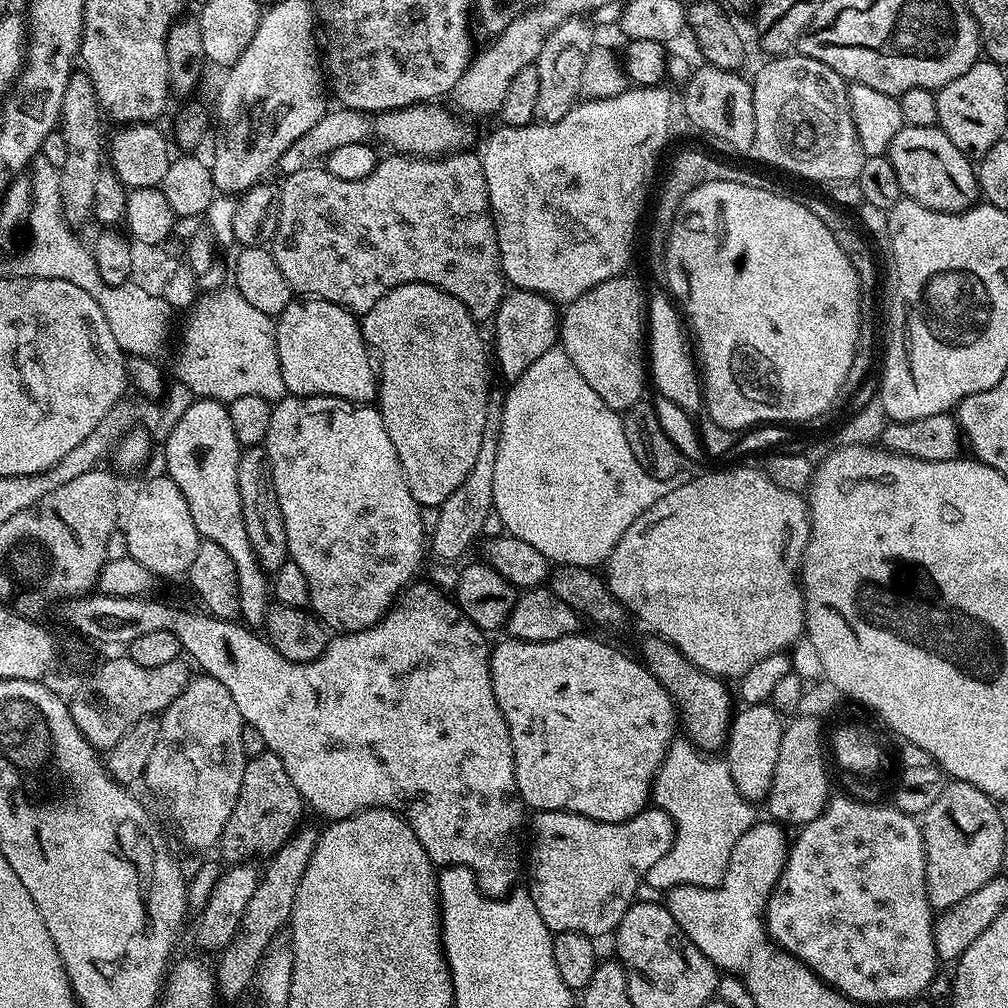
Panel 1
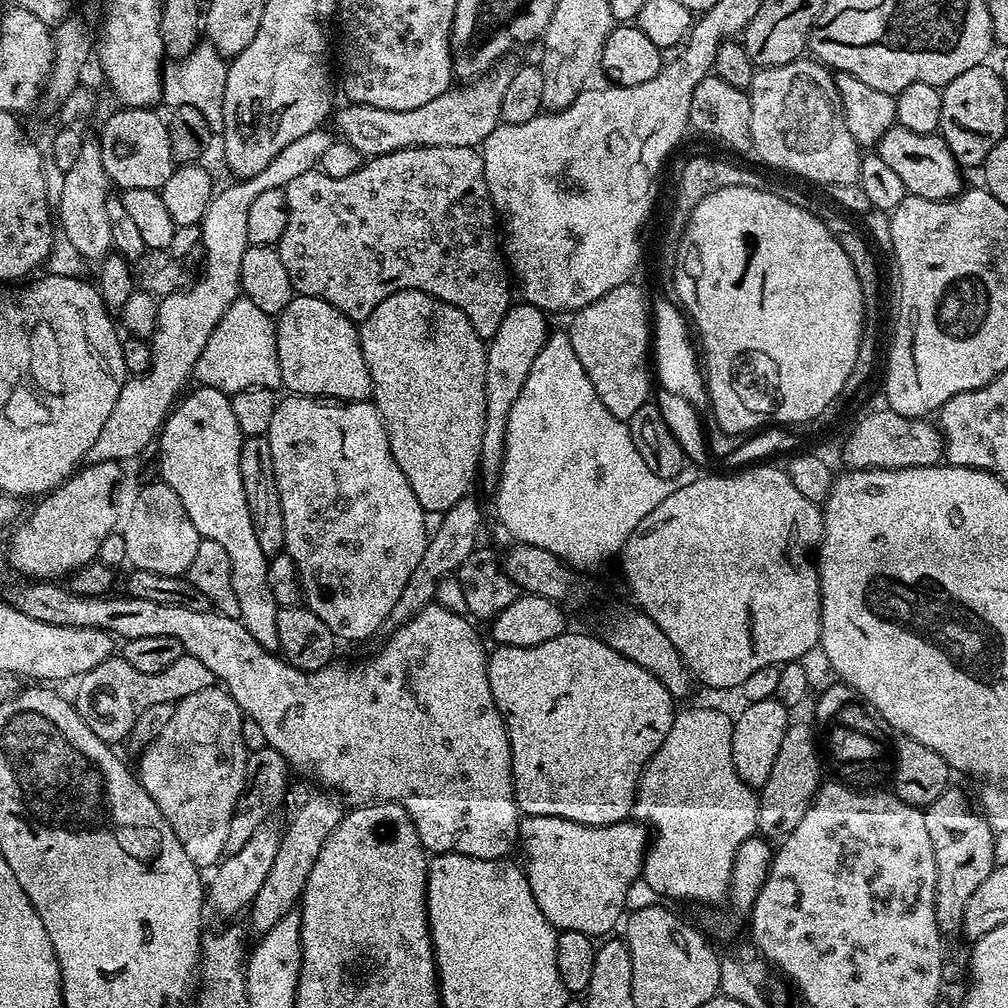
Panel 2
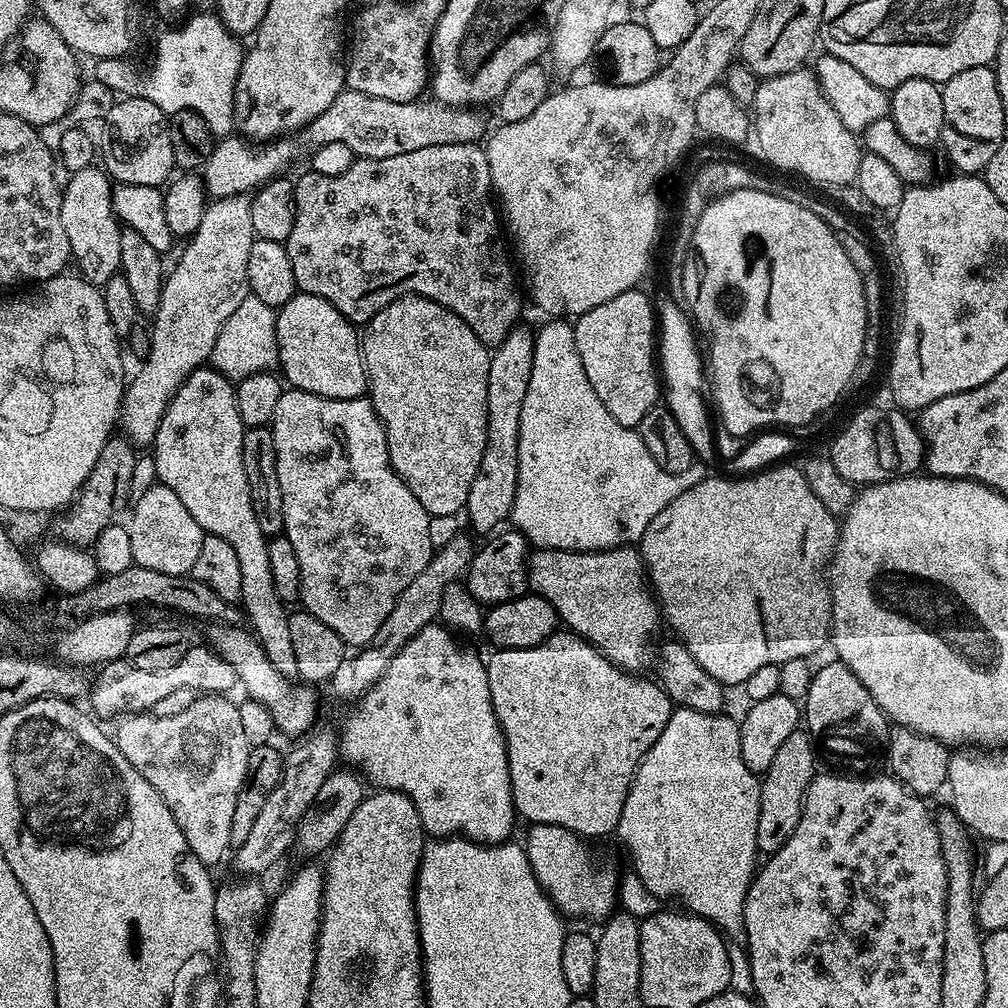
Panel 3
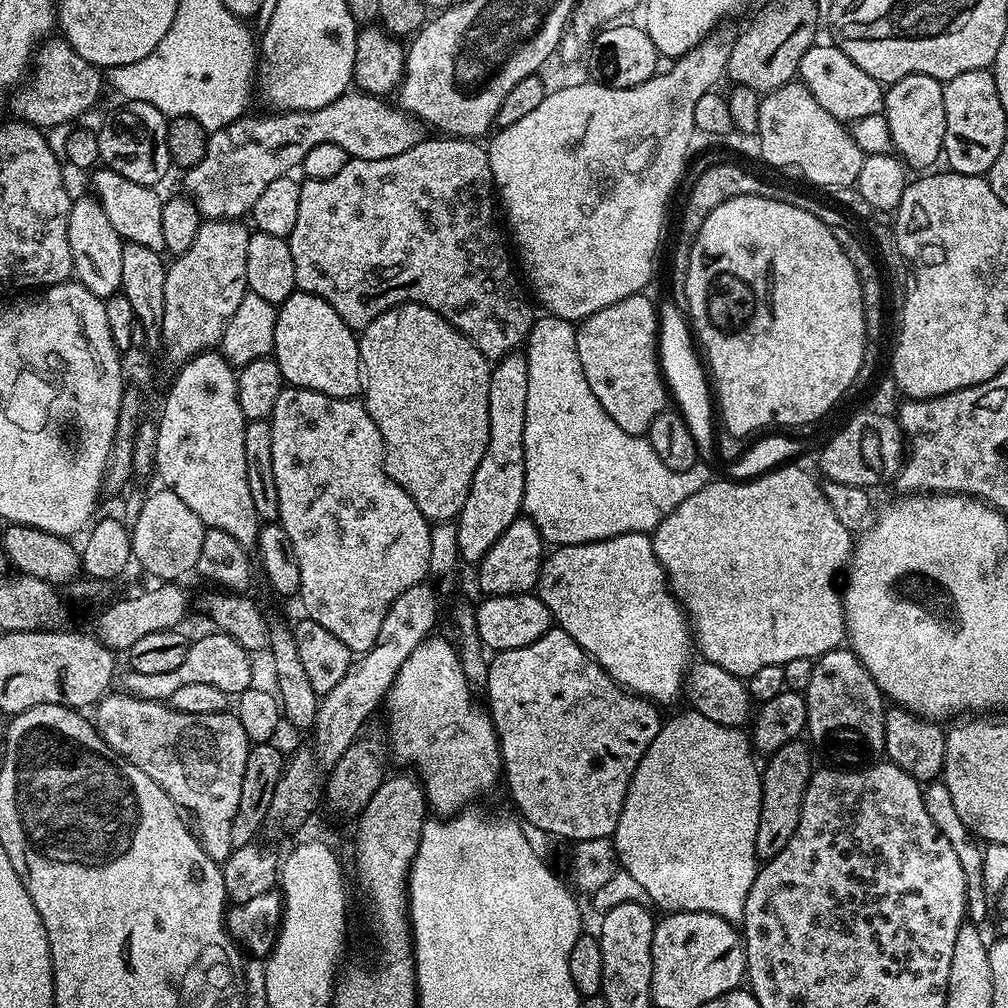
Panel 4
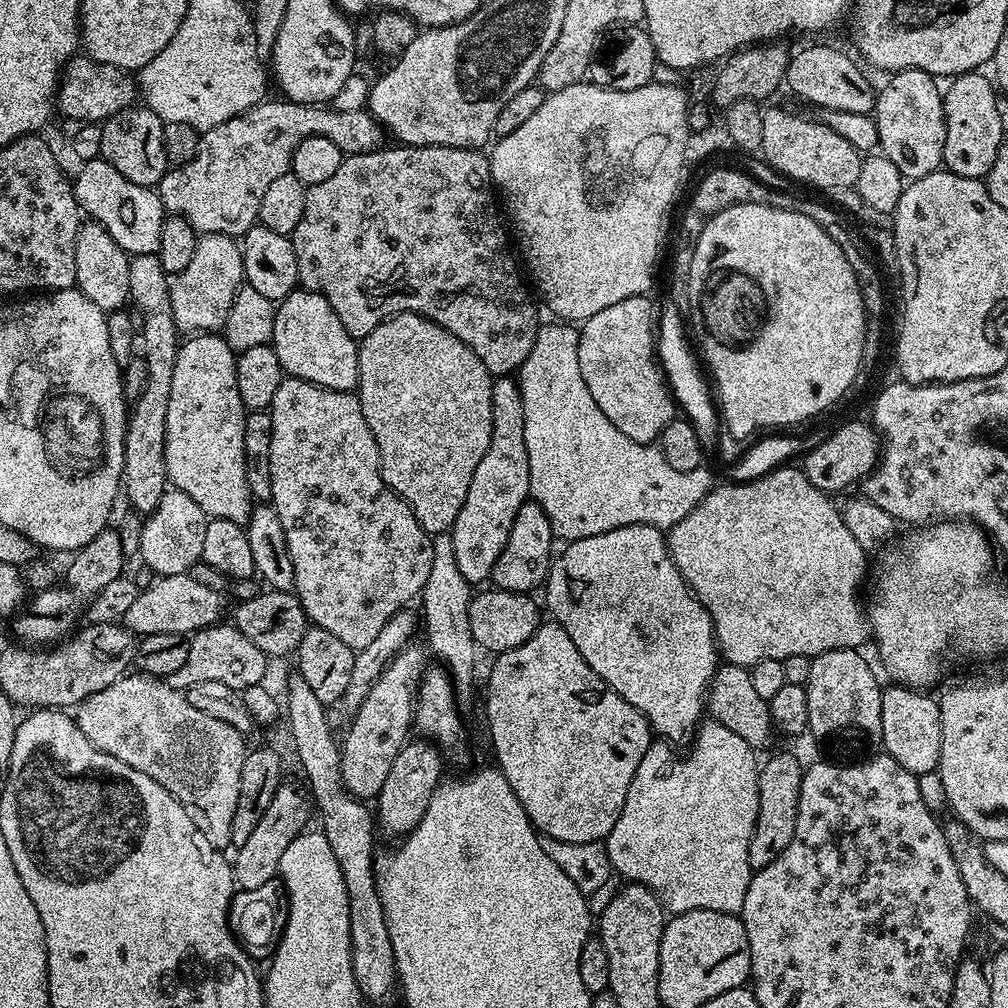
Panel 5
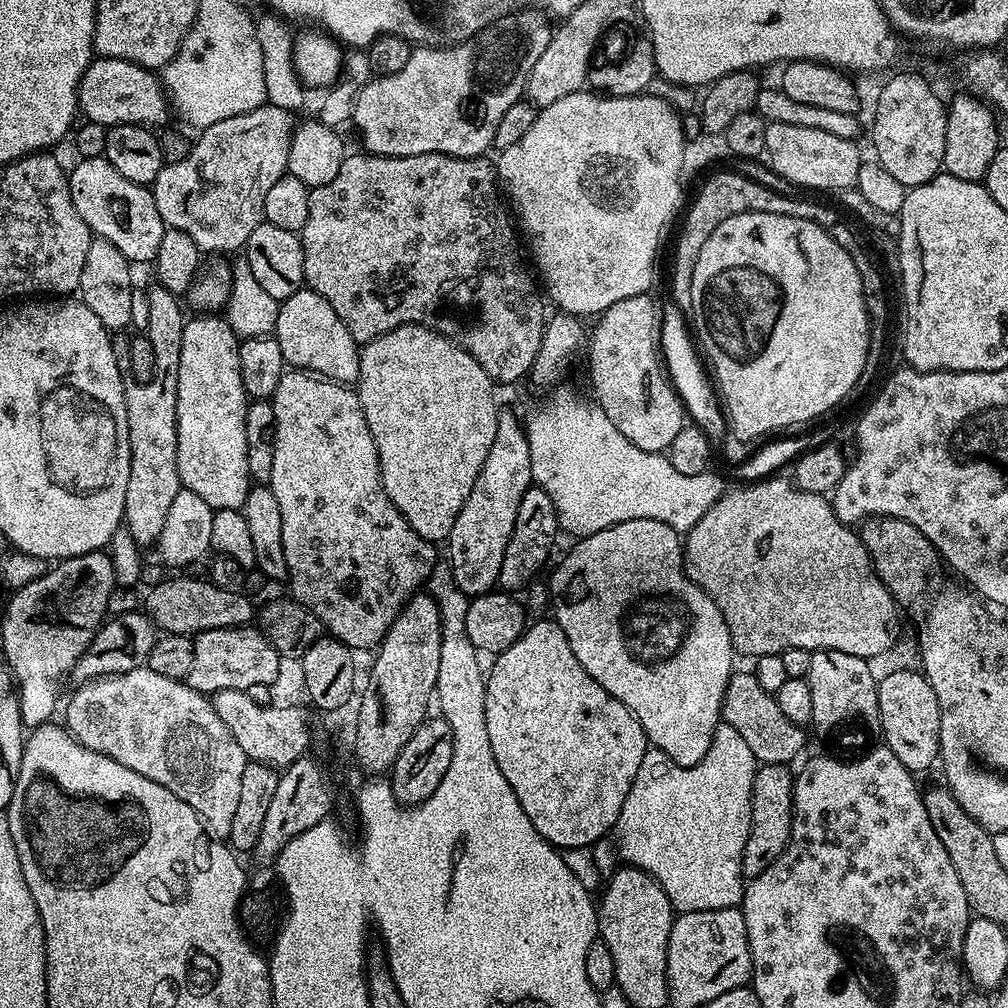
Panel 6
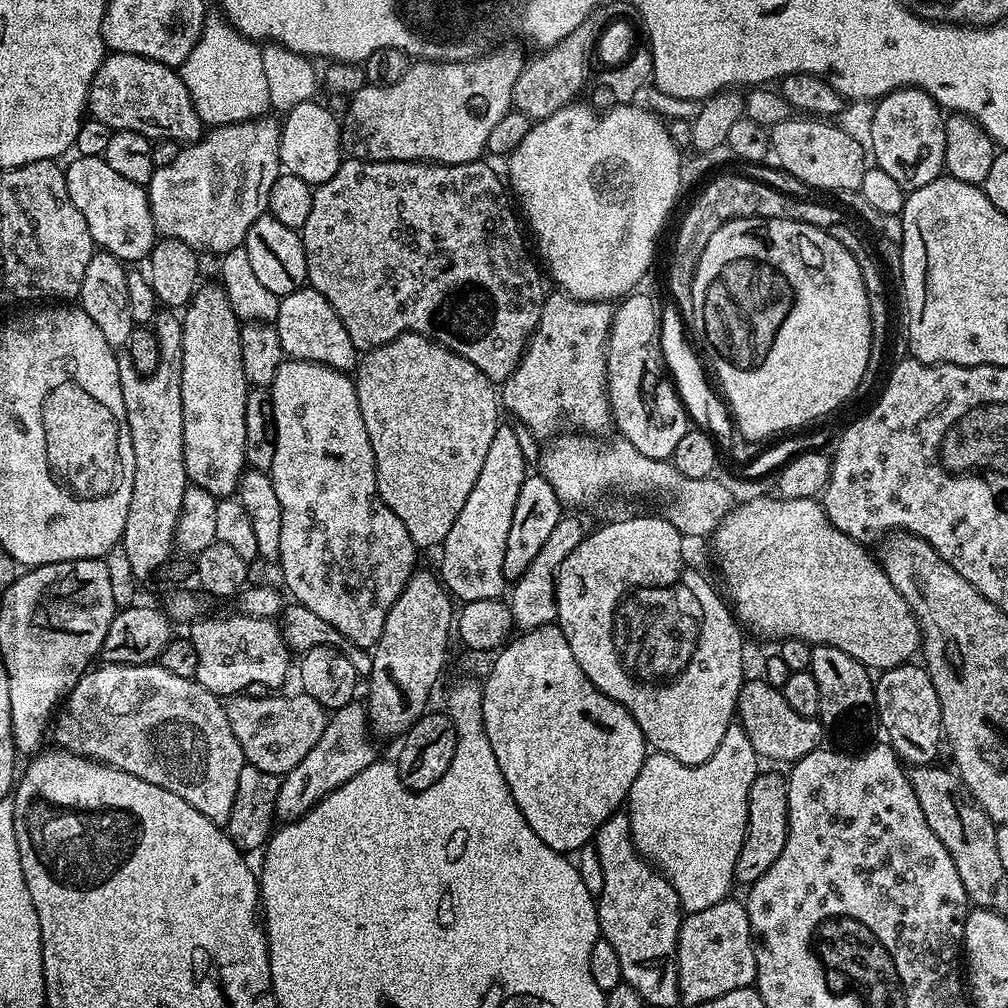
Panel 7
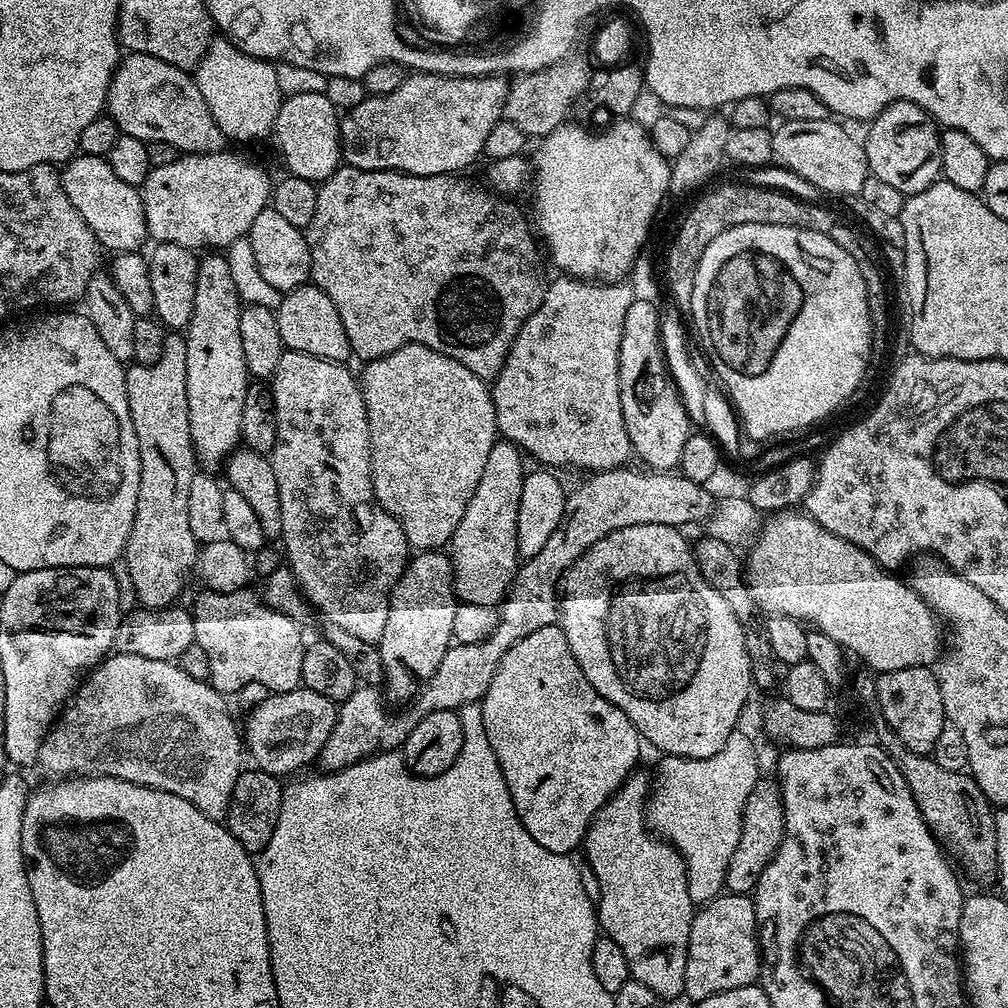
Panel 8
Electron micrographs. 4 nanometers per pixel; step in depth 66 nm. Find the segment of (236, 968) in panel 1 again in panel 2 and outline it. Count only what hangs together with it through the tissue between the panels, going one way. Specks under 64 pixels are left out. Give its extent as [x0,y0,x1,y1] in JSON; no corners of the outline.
[247,790,346,937]

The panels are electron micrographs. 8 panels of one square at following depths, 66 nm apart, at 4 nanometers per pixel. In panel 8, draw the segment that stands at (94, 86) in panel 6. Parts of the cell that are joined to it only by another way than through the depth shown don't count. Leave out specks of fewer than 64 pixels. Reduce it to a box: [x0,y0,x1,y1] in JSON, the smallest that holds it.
[106,52,226,154]

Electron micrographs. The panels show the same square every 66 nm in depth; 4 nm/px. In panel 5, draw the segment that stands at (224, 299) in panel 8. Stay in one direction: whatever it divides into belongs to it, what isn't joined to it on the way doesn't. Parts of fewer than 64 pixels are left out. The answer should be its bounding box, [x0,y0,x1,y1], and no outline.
[166,332,254,525]

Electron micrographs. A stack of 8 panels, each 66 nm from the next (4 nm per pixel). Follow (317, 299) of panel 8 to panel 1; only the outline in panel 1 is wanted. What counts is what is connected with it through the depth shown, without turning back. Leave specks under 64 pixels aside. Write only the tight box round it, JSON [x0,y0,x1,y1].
[276,298,378,404]

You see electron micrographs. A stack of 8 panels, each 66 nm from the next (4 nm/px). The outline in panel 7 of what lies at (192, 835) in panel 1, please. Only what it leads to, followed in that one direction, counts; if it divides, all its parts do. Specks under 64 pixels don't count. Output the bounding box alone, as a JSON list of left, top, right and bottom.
[54,662,245,826]

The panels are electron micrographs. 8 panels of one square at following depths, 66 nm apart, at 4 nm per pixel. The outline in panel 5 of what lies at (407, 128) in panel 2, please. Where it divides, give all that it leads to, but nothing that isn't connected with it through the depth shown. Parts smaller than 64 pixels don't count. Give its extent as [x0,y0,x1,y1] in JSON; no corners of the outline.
[158,98,386,237]

